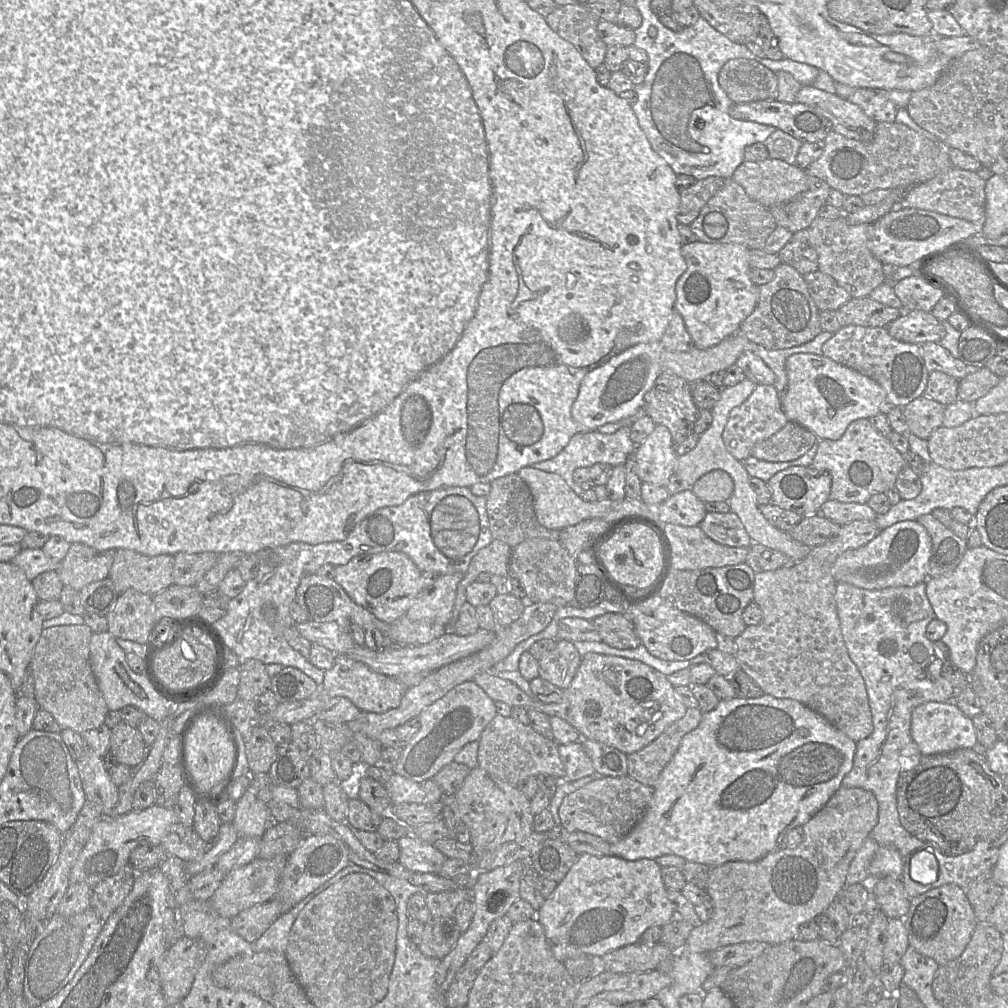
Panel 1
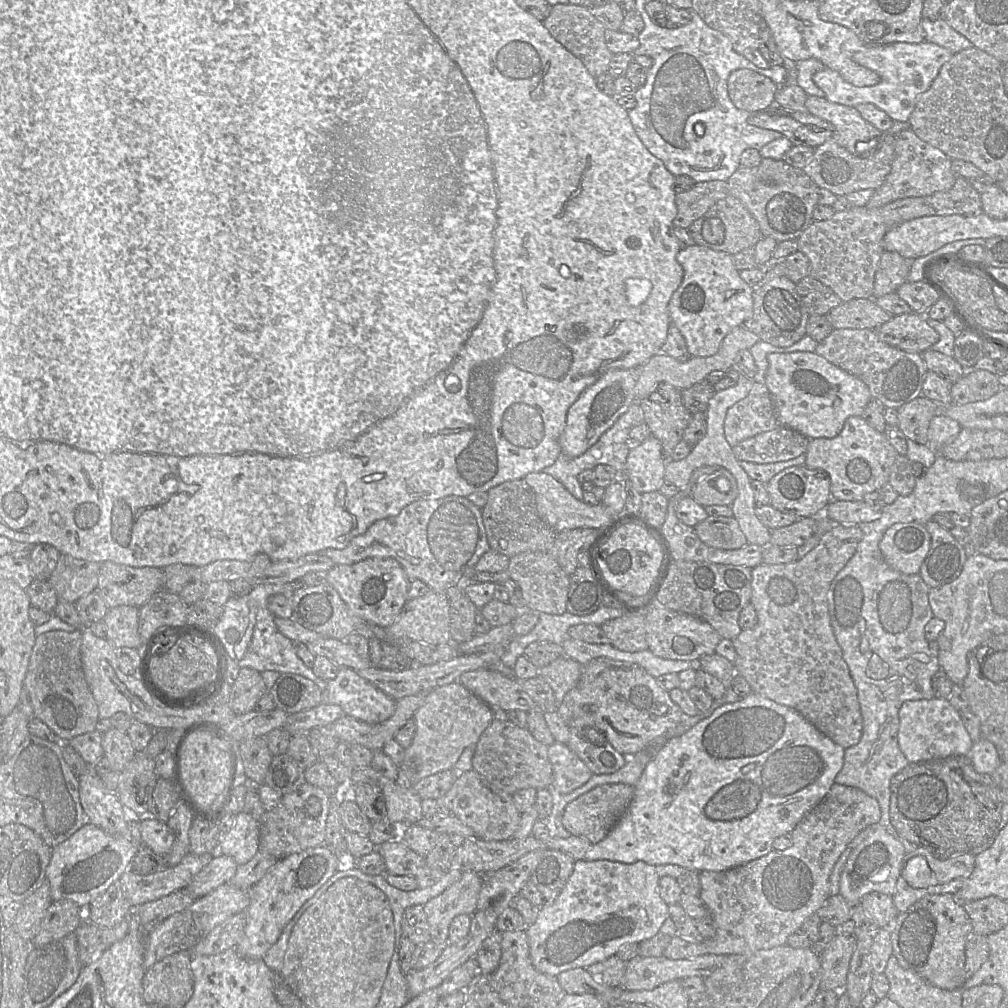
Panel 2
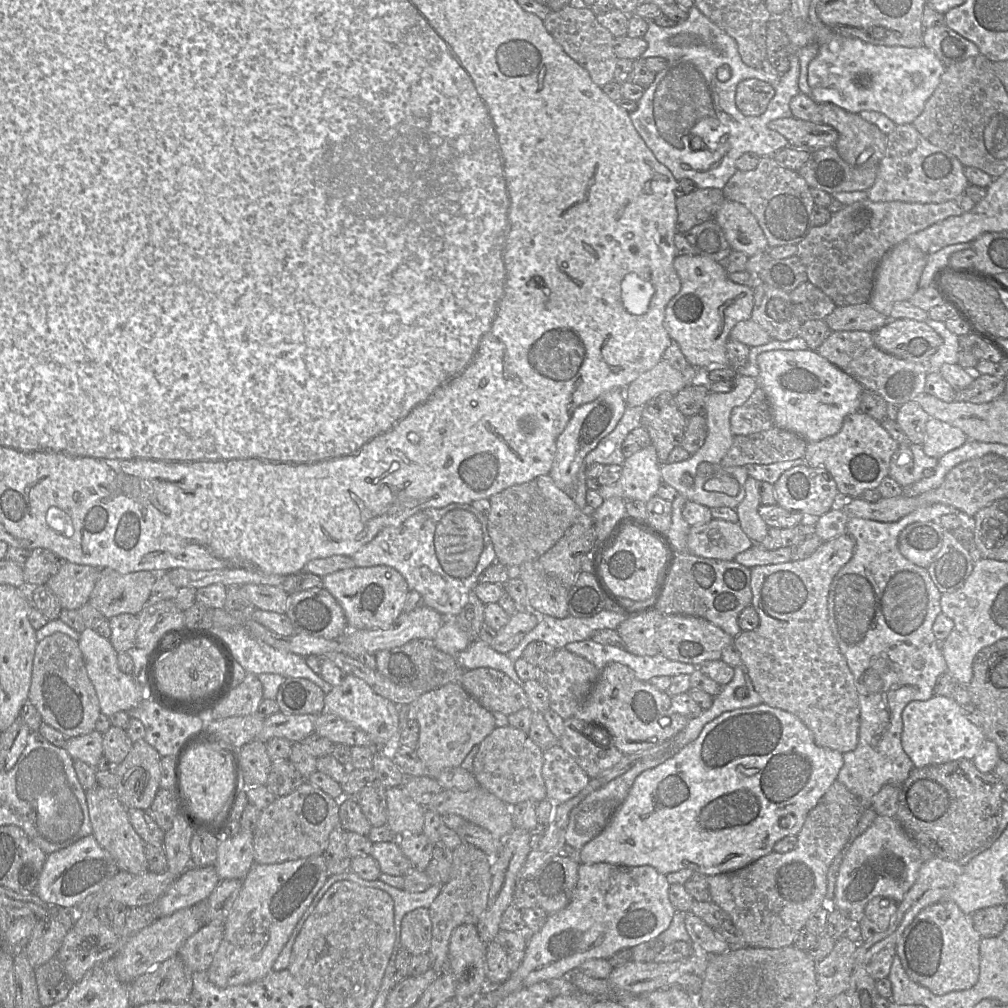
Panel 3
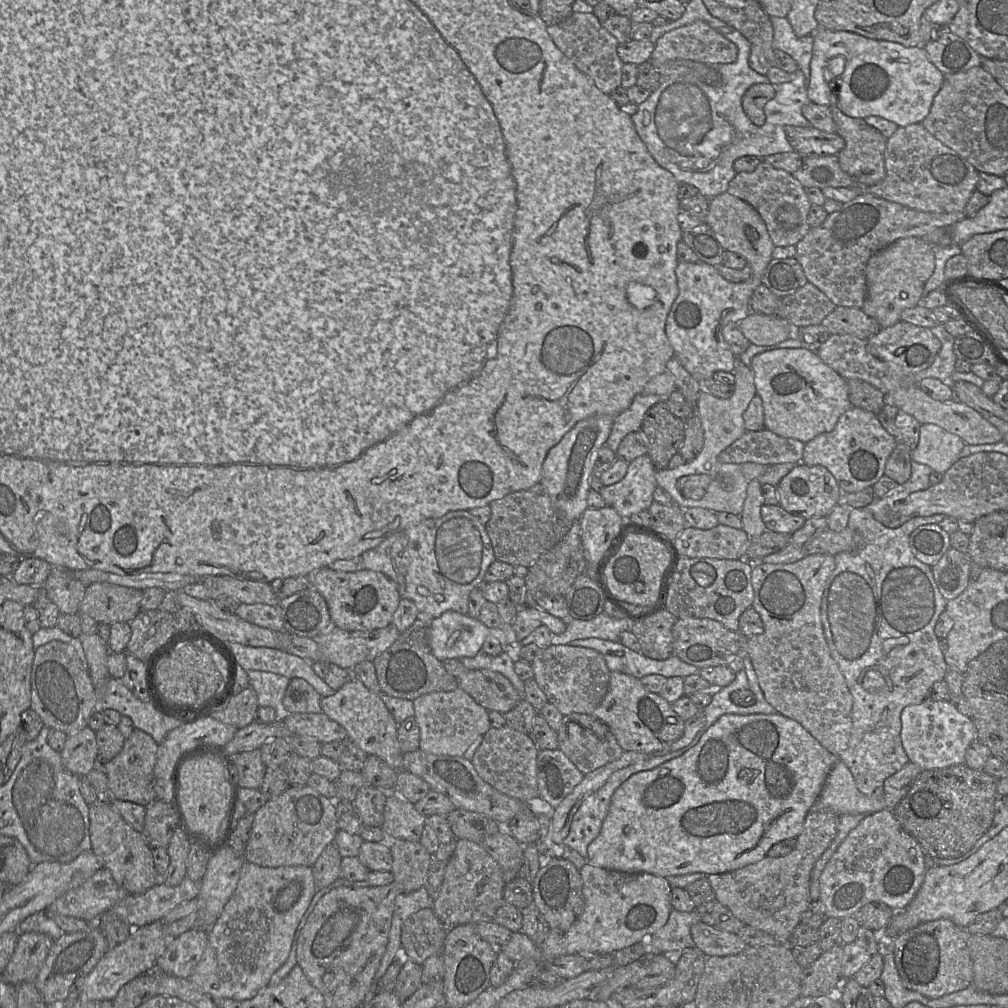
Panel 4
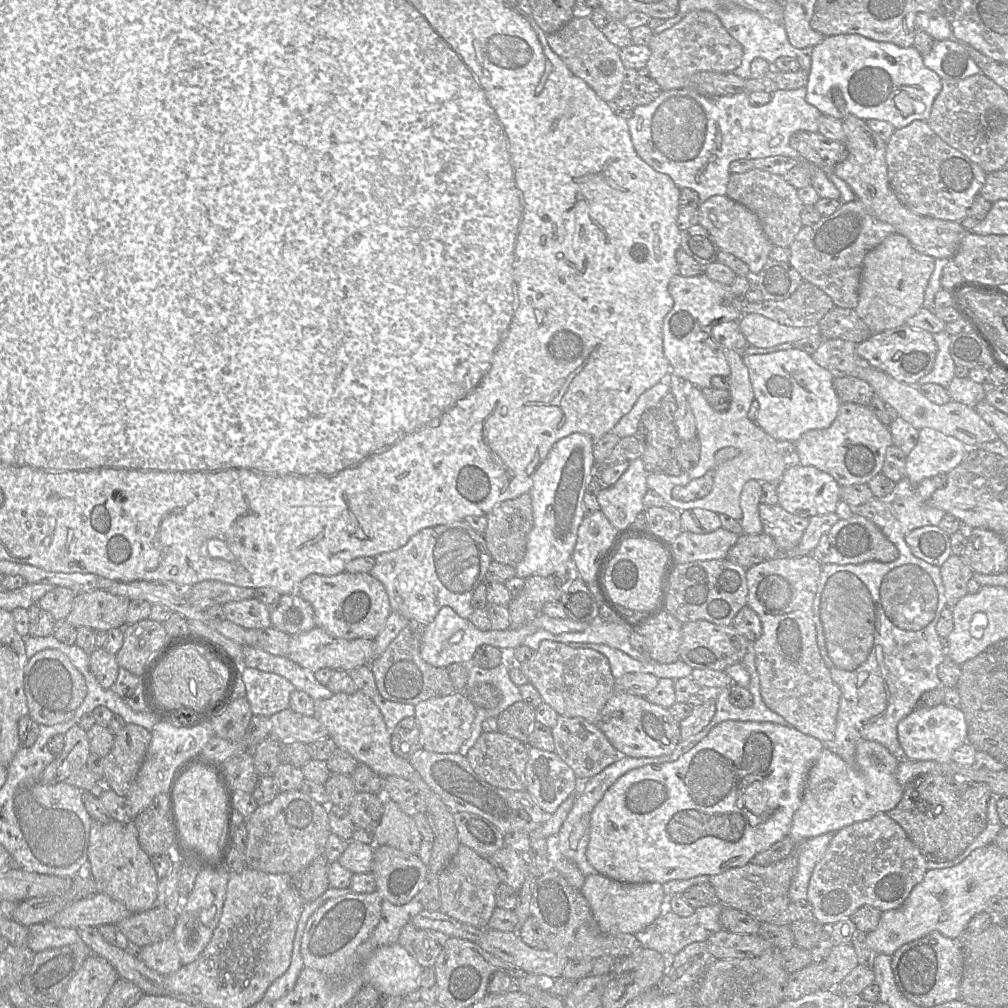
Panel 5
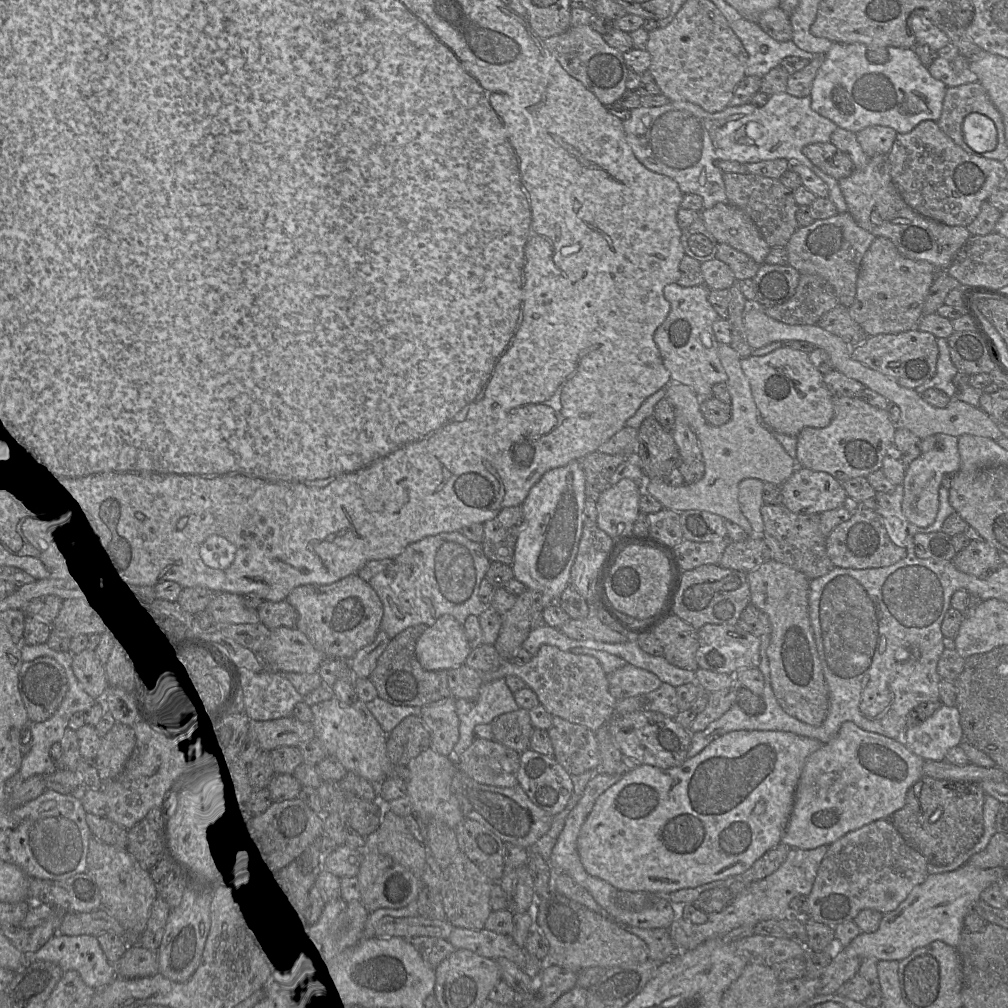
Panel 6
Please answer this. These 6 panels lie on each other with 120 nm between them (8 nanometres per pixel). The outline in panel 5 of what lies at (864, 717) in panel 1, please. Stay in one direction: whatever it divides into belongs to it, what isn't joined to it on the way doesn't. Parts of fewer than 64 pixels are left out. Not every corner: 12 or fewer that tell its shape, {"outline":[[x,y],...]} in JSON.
{"outline":[[822,564],[746,571],[766,706],[822,743],[841,691],[816,636]]}

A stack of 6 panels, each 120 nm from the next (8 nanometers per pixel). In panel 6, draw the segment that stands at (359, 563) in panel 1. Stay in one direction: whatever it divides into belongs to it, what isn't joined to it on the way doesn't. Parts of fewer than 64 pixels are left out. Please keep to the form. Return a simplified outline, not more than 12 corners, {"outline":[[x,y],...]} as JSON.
{"outline":[[357,574],[285,599],[296,629],[350,661],[380,631],[383,604]]}

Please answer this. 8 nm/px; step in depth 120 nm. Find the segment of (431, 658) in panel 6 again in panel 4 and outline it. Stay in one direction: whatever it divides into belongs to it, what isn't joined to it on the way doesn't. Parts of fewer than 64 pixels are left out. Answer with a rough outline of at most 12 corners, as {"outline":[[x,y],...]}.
{"outline":[[446,611],[429,620],[429,645],[441,662],[474,657],[488,636],[517,648],[511,626]]}

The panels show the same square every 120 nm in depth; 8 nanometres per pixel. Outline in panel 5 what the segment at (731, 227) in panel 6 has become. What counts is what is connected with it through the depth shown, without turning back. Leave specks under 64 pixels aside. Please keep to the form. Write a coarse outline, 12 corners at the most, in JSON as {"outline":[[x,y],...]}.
{"outline":[[727,195],[699,204],[720,251],[756,276],[774,245],[758,216]]}

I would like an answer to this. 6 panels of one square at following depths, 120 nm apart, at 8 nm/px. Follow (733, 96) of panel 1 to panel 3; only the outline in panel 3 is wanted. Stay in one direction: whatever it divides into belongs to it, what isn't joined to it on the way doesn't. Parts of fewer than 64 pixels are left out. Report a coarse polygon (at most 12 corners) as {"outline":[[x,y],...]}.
{"outline":[[758,78],[742,80],[735,102],[746,116],[762,115],[775,87]]}

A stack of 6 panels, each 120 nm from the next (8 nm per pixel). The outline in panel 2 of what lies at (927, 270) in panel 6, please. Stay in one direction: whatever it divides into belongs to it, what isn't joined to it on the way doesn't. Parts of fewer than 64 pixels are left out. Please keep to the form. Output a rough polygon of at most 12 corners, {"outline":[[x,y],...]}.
{"outline":[[885,250],[872,299],[896,292],[913,260]]}

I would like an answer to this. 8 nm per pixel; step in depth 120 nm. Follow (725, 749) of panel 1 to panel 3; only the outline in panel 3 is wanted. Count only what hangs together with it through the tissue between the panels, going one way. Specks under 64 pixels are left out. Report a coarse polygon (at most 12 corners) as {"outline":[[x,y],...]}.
{"outline":[[722,713],[640,773],[585,865],[740,870],[843,766],[794,714]]}

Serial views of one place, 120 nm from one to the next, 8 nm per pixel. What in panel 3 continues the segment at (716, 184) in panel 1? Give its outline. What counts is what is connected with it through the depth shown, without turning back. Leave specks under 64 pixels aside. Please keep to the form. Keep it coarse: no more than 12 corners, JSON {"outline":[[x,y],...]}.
{"outline":[[719,188],[678,197],[677,232],[713,219],[725,199]]}

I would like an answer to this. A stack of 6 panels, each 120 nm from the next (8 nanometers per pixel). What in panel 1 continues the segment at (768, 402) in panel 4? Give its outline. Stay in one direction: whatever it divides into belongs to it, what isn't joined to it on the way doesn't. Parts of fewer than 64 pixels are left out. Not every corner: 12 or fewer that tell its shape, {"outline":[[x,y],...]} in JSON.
{"outline":[[793,354],[788,421],[838,440],[887,408],[876,381],[822,354]]}

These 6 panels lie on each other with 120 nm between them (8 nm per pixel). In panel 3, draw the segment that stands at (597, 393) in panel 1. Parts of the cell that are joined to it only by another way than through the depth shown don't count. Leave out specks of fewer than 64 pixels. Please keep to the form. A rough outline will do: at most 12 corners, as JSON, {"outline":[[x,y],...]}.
{"outline":[[625,392],[577,407],[558,436],[549,475],[574,497],[586,455],[615,429]]}

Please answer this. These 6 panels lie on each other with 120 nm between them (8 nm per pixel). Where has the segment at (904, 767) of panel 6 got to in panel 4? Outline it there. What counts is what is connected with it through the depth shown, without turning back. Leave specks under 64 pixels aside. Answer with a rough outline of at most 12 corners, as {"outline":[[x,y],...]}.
{"outline":[[837,760],[809,811],[837,816],[888,809],[883,798],[862,794]]}

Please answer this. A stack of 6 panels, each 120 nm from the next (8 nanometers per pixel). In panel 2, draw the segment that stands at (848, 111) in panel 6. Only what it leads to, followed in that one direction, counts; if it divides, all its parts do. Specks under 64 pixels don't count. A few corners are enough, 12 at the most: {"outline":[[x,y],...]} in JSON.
{"outline":[[928,41],[865,47],[864,87],[824,67],[813,80],[831,102],[870,103],[908,122],[917,98],[954,54]]}

